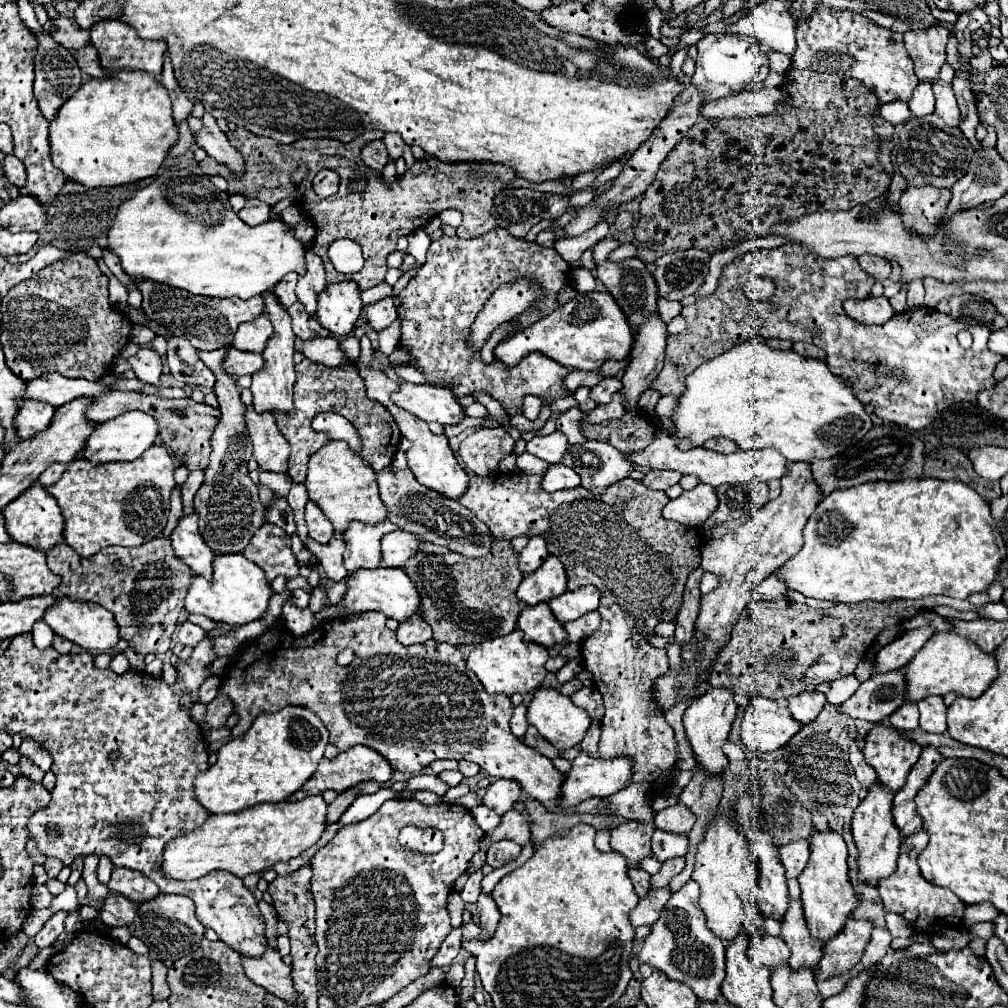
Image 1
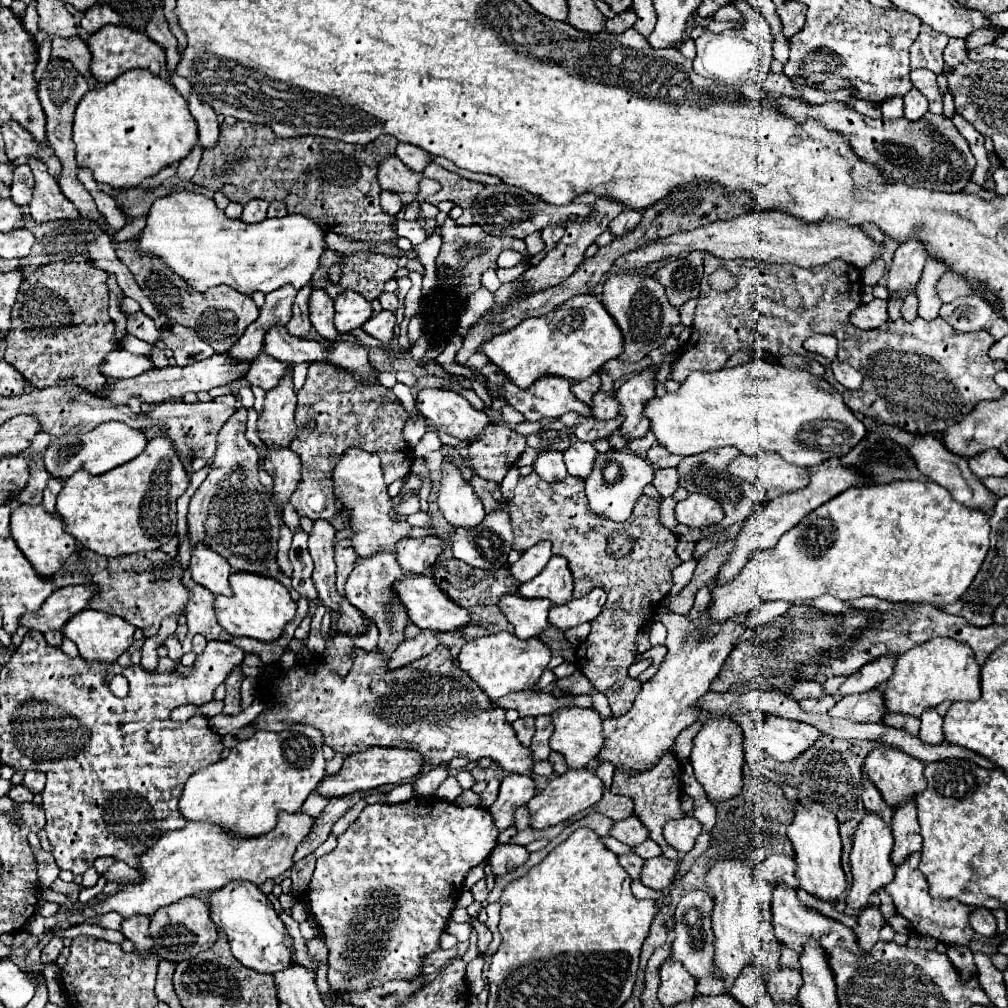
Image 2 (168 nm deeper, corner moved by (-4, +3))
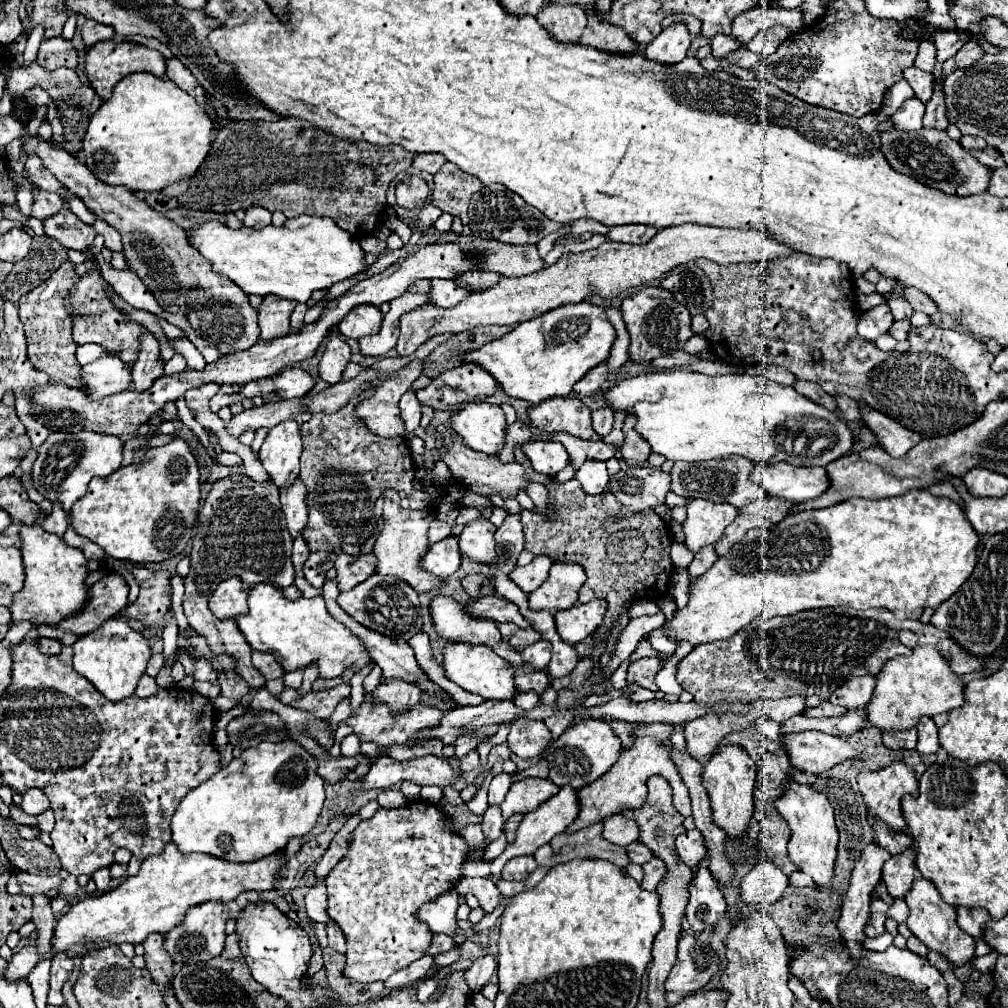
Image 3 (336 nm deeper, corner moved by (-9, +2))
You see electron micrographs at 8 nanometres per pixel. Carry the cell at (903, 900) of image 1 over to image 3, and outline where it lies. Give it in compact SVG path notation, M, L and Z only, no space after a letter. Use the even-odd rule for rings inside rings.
M916 879L912 885L912 891L906 895L906 903L910 907L910 915L908 915L908 929L912 931L914 937L918 937L930 951L936 951L940 955L944 955L950 963L954 963L956 967L966 965L968 961L972 961L974 957L974 937L966 935L958 925L956 925L956 909L952 905L948 905L946 901L942 901L940 893L936 893L936 887L932 887L932 883L928 879Z

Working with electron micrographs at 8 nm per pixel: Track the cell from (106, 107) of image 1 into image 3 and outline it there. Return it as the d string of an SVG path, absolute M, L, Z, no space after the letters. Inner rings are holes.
M132 73L124 77L108 101L90 117L88 131L84 135L86 167L108 185L122 185L130 191L162 191L172 183L190 179L202 165L208 149L214 141L214 123L206 109L194 101L192 95L178 89L178 85L166 77L152 77L148 73Z

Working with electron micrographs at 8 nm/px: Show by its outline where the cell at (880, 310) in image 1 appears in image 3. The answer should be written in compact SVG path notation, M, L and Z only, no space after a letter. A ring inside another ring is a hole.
M886 303L870 309L870 311L864 311L860 313L860 321L858 321L858 333L860 337L868 339L868 341L874 341L876 337L880 337L882 333L886 333L894 323L894 317L888 309Z

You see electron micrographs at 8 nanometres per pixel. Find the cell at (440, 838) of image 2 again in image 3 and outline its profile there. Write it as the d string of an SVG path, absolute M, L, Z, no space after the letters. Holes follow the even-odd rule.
M412 801L398 809L378 809L372 819L360 821L352 835L354 841L346 857L326 877L328 915L340 925L348 941L344 975L358 983L386 981L392 973L420 959L430 947L432 931L418 921L416 911L456 887L462 875L462 863L468 857L468 847L460 835L450 831L442 811L428 801Z

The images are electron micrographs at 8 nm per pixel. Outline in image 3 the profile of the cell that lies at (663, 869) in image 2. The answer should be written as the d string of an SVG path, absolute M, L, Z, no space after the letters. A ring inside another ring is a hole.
M652 859L652 861L646 861L644 865L642 865L642 869L644 869L644 879L642 879L642 887L646 889L646 891L656 891L656 887L658 887L658 883L664 879L664 875L666 875L666 865L664 865L664 861L660 861L660 859Z

